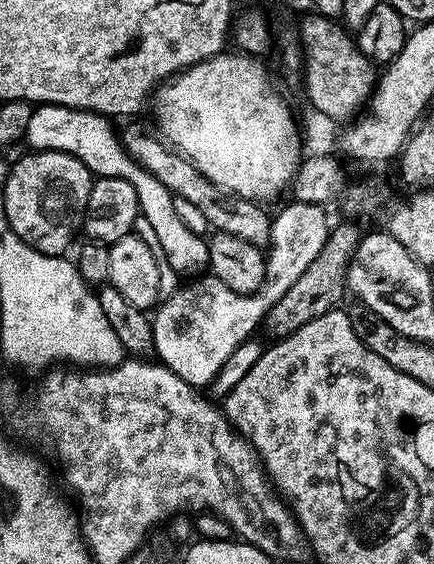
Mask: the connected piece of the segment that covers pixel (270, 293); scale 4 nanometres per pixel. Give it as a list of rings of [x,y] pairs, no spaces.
[[[298,202],[293,206],[294,210],[289,214],[289,222],[293,230],[285,230],[285,222],[281,218],[274,217],[271,222],[271,251],[265,263],[265,279],[256,294],[240,294],[231,292],[223,280],[212,276],[198,276],[186,281],[178,288],[170,298],[164,299],[156,307],[152,315],[153,346],[156,357],[162,365],[175,372],[180,379],[194,388],[208,387],[217,378],[219,368],[227,362],[227,357],[235,352],[235,348],[242,343],[250,341],[254,337],[253,329],[260,327],[265,321],[269,309],[279,301],[286,292],[307,272],[311,260],[323,252],[323,244],[329,239],[331,222],[325,219],[325,214],[320,205]]]

